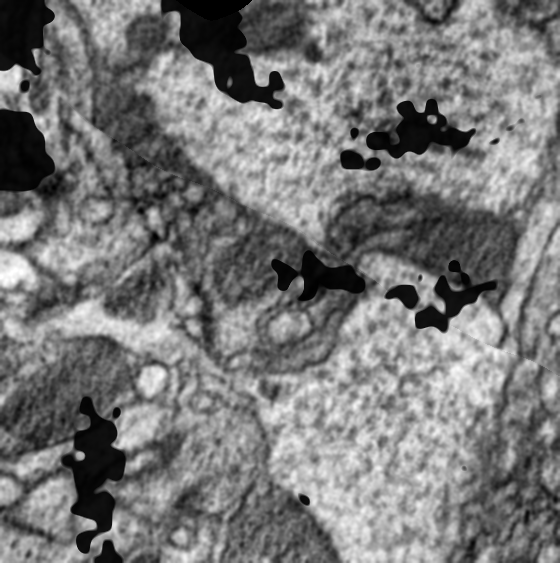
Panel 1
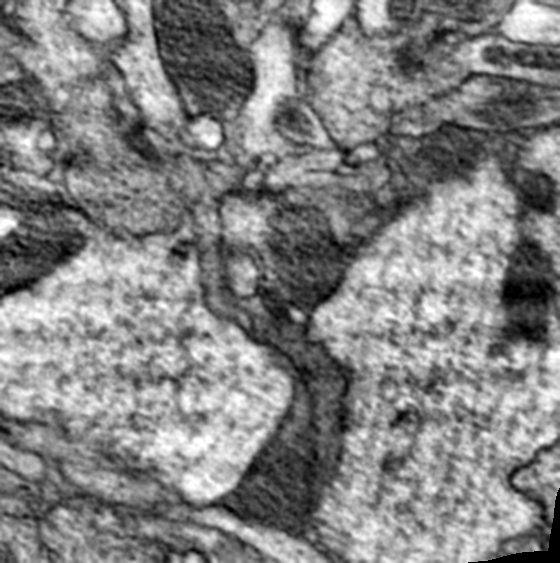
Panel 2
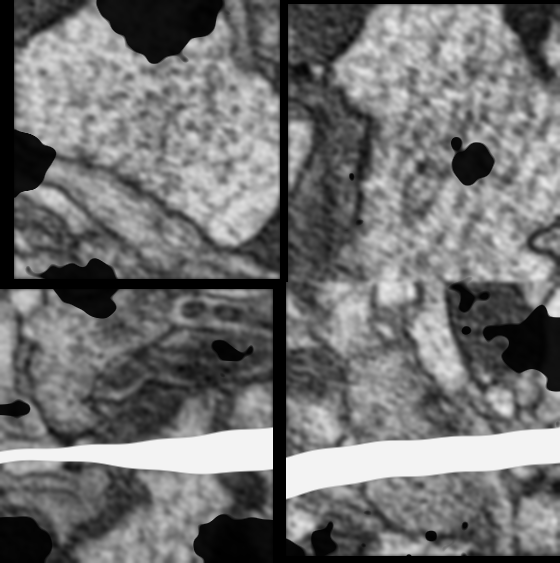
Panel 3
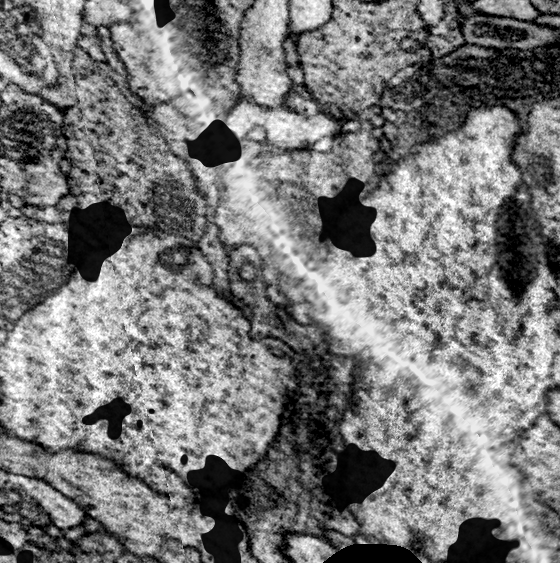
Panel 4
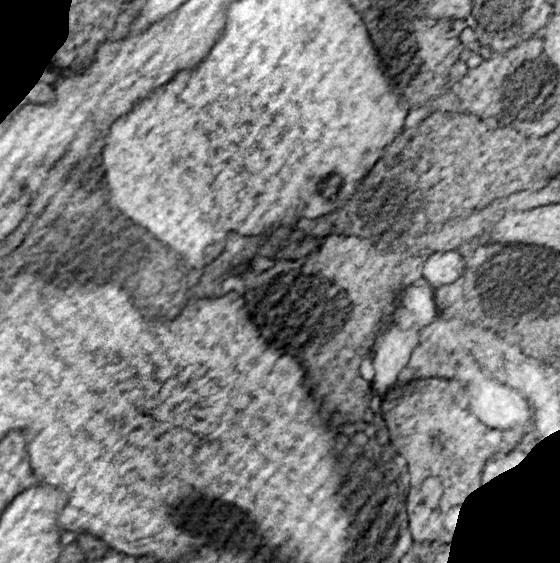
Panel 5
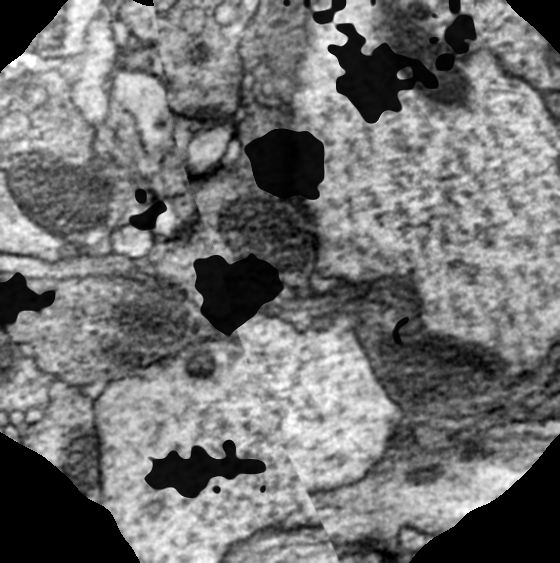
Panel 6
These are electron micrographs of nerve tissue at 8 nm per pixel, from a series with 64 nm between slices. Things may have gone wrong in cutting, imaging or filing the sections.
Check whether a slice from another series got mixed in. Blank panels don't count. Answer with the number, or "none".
none

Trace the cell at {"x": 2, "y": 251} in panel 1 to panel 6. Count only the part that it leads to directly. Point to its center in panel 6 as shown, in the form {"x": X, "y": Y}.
{"x": 142, "y": 128}

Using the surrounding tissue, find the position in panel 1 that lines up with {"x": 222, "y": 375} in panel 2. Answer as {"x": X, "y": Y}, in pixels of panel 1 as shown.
{"x": 391, "y": 334}

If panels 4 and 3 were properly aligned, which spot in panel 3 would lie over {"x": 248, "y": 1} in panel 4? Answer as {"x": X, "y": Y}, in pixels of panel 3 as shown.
{"x": 550, "y": 286}

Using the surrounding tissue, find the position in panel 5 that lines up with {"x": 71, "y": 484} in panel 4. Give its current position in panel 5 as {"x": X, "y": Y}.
{"x": 191, "y": 13}

